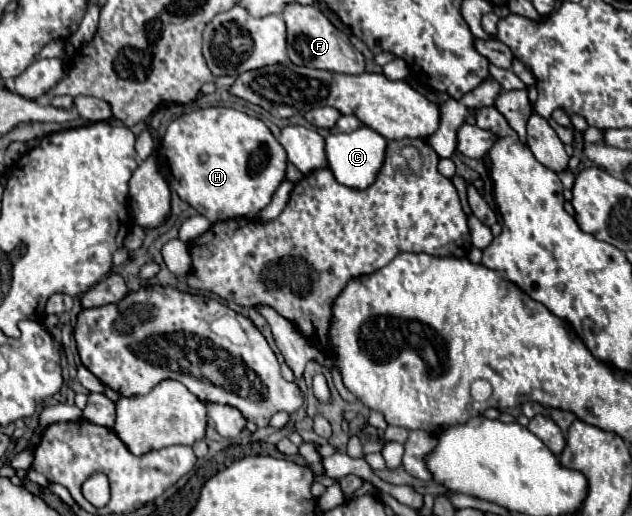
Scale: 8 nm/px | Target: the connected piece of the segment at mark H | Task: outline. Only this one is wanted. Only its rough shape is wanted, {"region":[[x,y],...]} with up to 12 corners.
{"region":[[233,108],[173,120],[159,172],[211,222],[253,218],[285,148]]}

